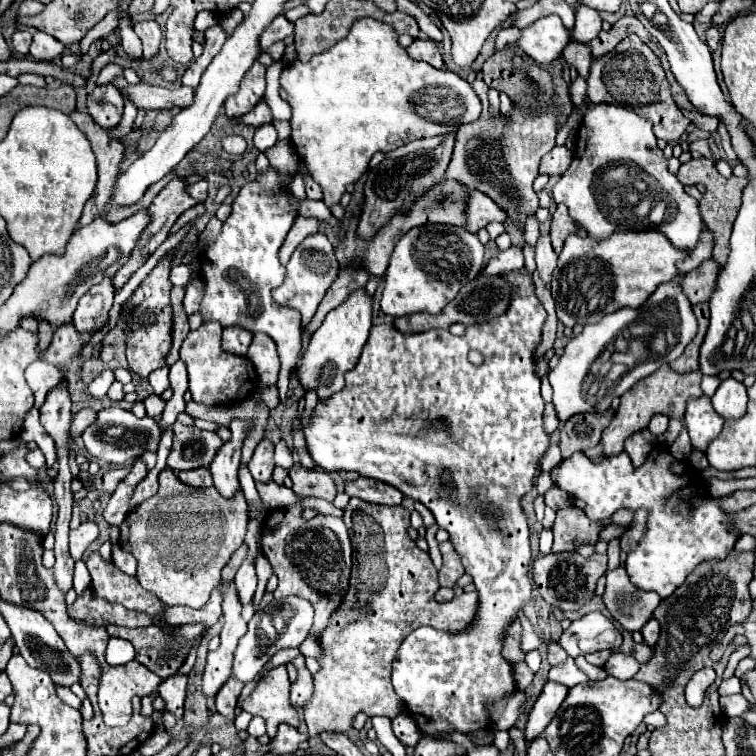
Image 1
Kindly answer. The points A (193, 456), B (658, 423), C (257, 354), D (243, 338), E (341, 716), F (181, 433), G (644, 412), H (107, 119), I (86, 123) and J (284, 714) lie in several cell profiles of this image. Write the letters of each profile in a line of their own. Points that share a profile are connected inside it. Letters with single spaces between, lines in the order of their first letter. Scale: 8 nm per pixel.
A F
B
C
D
E
G
H
I
J

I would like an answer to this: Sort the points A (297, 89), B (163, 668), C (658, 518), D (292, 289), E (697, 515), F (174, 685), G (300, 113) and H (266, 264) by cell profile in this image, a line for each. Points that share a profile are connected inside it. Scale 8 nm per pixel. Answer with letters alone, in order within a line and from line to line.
A G
B
C E
D
F
H

